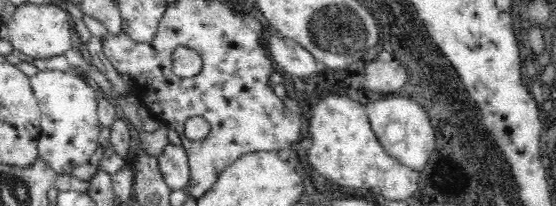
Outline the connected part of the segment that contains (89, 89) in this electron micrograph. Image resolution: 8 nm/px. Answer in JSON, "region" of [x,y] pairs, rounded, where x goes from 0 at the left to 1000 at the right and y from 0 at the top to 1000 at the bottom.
{"region":[[[70,340],[52,374],[70,505],[72,650],[67,738],[90,791],[104,850],[126,850],[133,816],[155,796],[176,714],[185,617],[174,519],[173,417],[140,345]]]}

